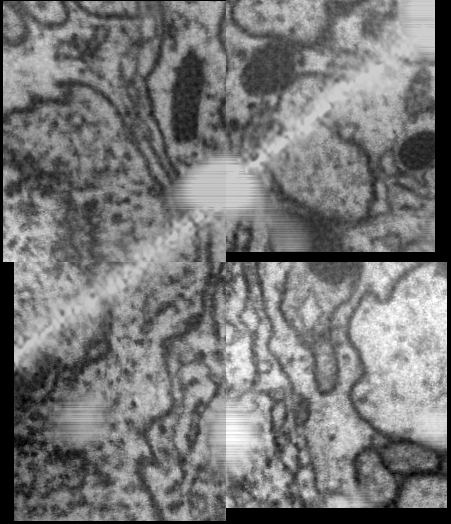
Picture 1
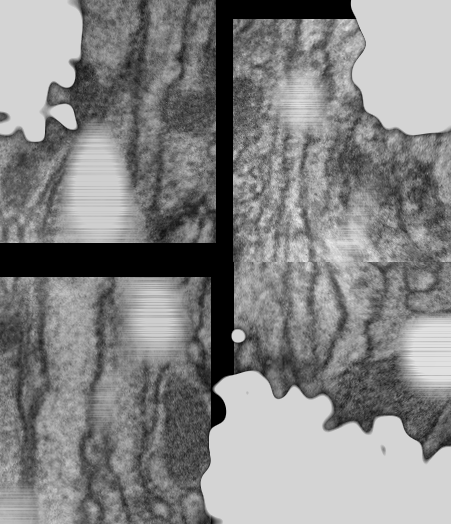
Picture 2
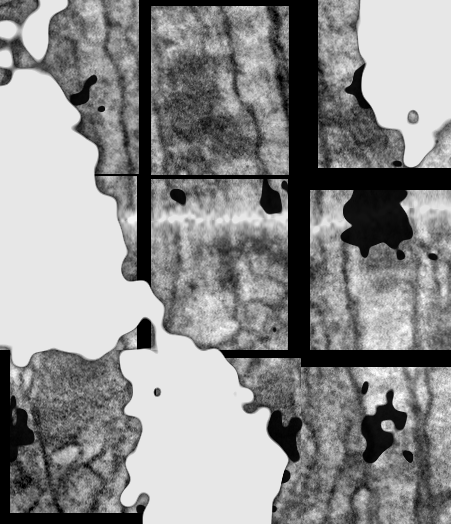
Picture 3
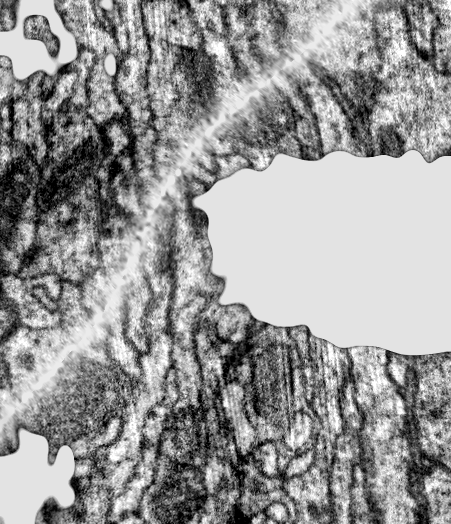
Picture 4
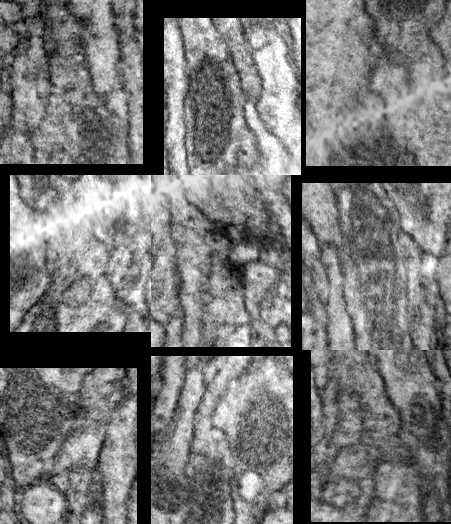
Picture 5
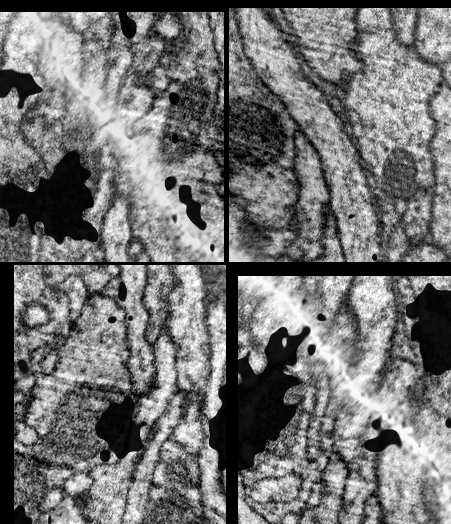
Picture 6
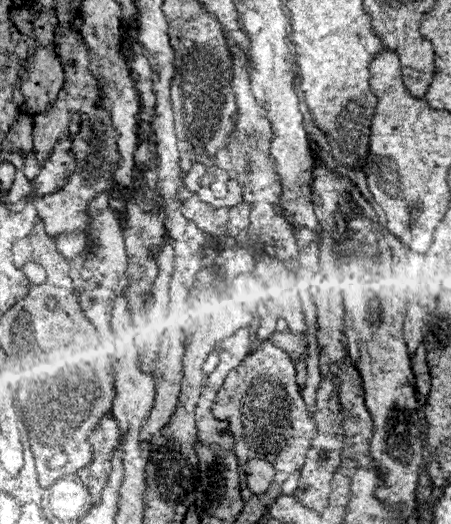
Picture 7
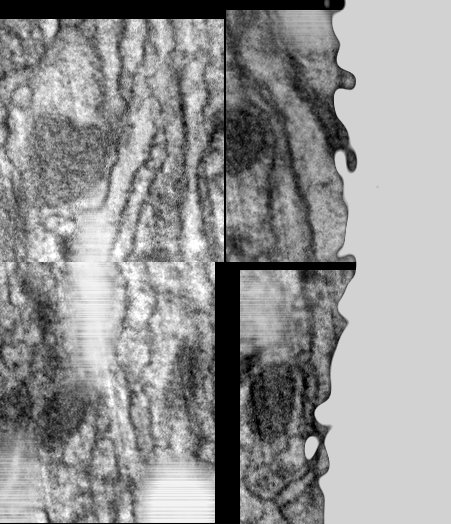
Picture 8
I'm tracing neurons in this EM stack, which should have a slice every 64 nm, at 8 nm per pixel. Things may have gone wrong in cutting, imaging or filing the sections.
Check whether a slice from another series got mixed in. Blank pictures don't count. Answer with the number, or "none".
1

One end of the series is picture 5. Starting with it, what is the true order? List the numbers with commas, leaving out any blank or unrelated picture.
5, 7, 3, 2, 4, 8, 6

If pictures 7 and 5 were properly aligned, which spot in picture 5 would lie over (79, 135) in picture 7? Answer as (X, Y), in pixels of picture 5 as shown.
(74, 128)

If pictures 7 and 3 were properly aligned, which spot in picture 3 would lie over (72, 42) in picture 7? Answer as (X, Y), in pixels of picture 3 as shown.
(59, 39)

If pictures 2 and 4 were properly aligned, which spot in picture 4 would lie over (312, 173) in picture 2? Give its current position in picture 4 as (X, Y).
(131, 167)

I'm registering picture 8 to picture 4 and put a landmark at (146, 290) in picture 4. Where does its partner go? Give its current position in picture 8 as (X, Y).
(141, 52)

